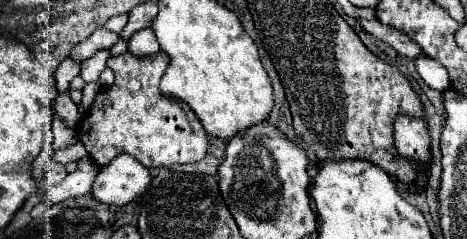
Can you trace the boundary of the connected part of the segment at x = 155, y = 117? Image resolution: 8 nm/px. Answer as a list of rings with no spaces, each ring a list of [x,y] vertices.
[[[125,52],[107,60],[107,66],[115,74],[115,82],[97,92],[89,112],[83,116],[81,124],[77,124],[77,136],[87,154],[99,162],[101,168],[119,154],[137,158],[149,170],[199,162],[205,158],[209,140],[205,128],[197,122],[197,116],[183,102],[165,98],[159,90],[159,80],[167,70],[167,64],[169,58],[161,52],[145,58]]]

